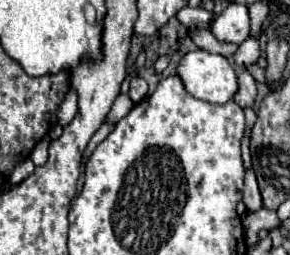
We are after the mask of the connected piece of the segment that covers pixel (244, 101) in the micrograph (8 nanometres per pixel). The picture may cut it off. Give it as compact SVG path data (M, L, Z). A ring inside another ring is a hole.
M245 69L239 73L239 91L235 93L235 103L243 105L243 107L251 107L255 101L257 89L255 89L255 79L251 77L251 73Z

